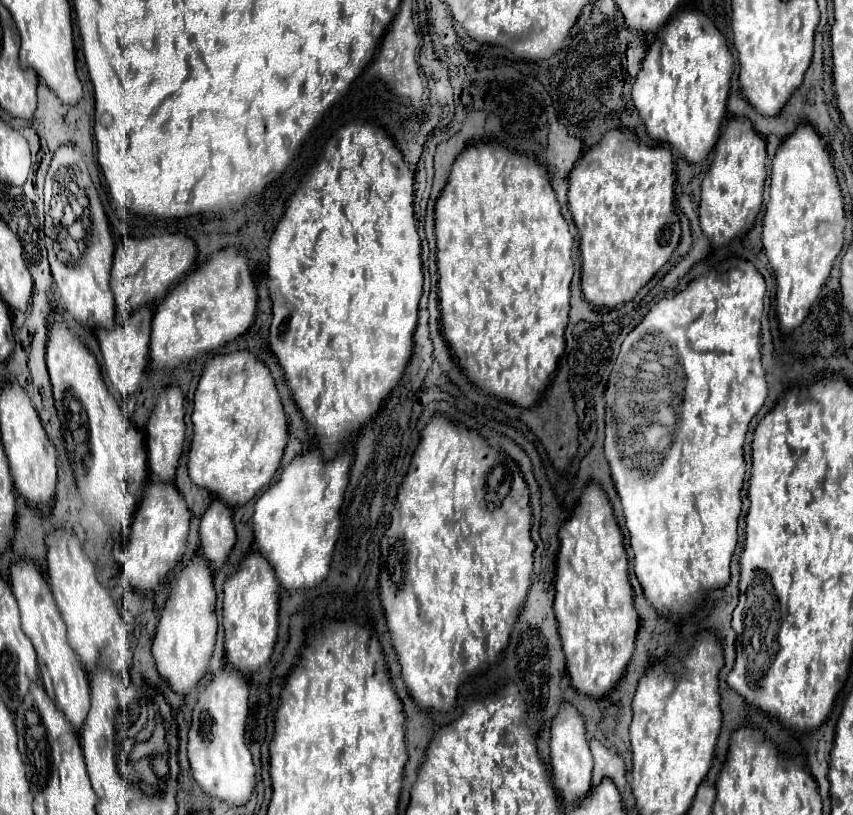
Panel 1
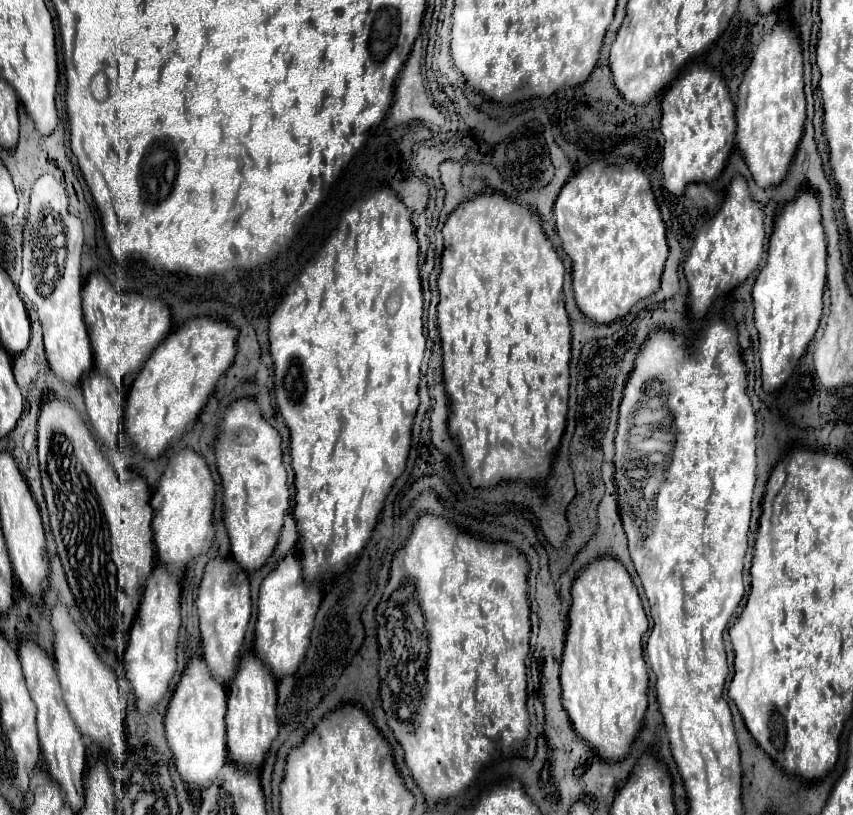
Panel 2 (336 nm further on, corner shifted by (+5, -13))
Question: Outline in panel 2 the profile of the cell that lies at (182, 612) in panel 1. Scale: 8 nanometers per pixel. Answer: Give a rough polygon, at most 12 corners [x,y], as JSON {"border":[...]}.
{"border":[[190,658],[168,704],[166,740],[202,792],[226,748],[226,690]]}

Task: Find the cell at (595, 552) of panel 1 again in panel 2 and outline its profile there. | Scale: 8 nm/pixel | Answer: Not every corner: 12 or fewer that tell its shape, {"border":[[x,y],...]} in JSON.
{"border":[[626,568],[574,580],[562,704],[602,758],[648,706],[648,620]]}

